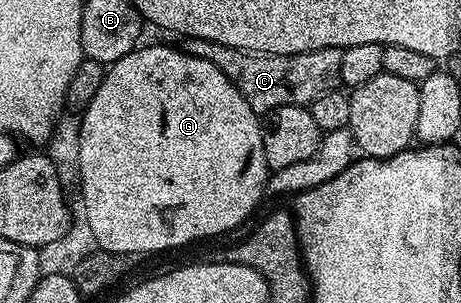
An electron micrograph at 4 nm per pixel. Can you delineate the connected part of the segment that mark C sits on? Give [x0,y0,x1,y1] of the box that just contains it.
[185,37,341,115]

